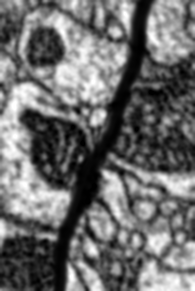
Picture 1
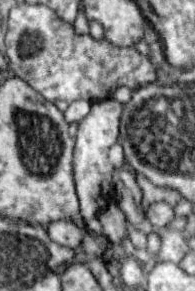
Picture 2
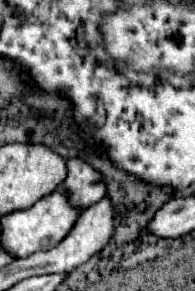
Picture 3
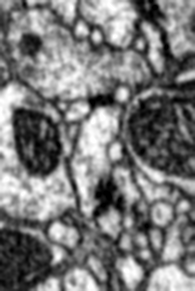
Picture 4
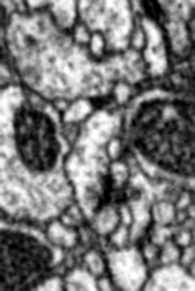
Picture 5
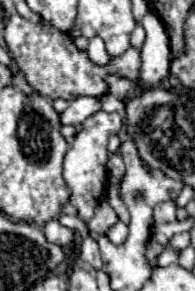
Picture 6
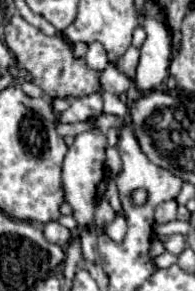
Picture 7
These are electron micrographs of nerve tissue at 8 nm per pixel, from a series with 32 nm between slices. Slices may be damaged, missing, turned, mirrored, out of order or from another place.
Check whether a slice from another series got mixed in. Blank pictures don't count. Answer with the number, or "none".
3

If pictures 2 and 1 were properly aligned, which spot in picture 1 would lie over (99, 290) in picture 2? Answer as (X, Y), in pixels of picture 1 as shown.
(83, 285)

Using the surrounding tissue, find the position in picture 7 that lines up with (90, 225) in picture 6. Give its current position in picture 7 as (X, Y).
(90, 225)

